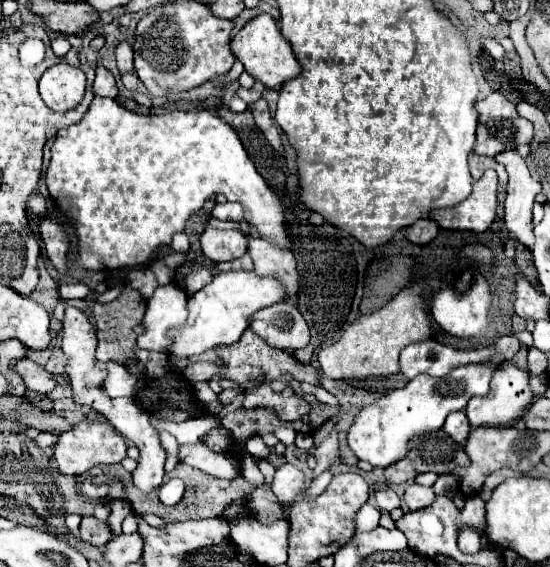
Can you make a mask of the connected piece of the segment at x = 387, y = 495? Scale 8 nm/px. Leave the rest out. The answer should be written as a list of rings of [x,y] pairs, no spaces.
[[[378,489],[376,491],[376,501],[384,511],[392,511],[400,507],[400,497],[392,489]]]

